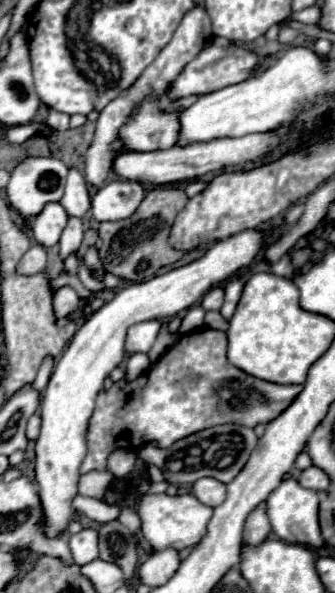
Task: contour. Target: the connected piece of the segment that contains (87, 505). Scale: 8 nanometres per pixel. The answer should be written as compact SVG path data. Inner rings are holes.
M79 494L73 498L73 508L81 514L87 514L87 518L91 518L95 522L101 522L101 524L111 522L111 518L119 516L119 506L117 504L109 506L109 504L103 504L99 500L95 500L95 498L79 496Z

